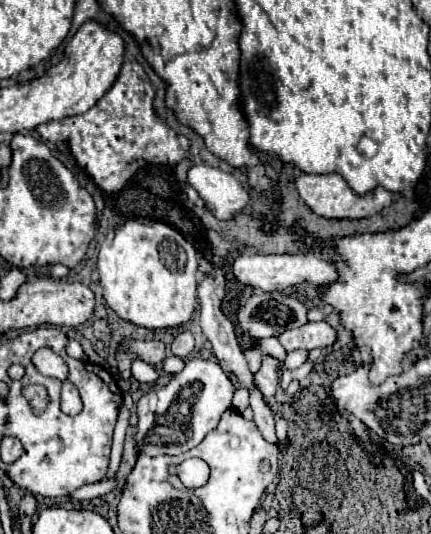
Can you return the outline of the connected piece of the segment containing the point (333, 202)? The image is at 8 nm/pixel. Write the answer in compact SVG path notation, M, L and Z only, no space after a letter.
M303 173L295 181L295 189L297 189L299 197L303 199L303 203L307 203L313 209L313 213L317 213L321 217L327 217L327 219L363 219L363 217L371 217L371 215L379 213L381 209L389 207L393 203L393 197L395 197L395 193L391 193L383 187L375 187L367 195L357 195L347 185L347 181L337 173L327 173L327 175L307 175L307 173Z

